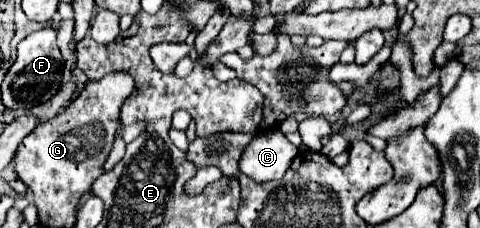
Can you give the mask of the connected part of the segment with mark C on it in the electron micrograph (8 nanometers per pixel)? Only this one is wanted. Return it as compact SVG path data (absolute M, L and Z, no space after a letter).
M280 129L258 131L240 157L240 173L254 181L282 179L298 149L284 137Z

